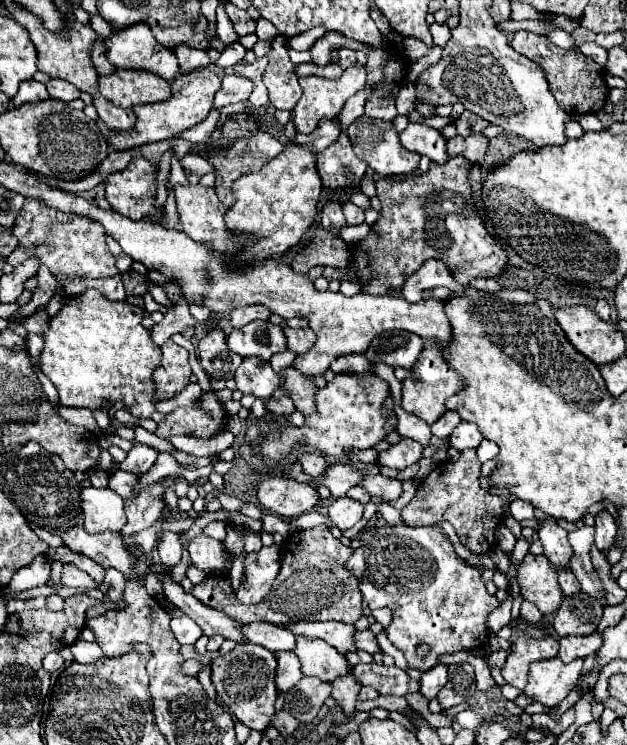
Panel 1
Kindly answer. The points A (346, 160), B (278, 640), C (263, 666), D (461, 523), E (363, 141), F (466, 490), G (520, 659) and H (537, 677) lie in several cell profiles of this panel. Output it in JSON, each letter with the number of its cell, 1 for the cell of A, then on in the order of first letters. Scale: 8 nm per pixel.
{"A":1,"B":2,"C":3,"D":4,"E":5,"F":4,"G":6,"H":7}

